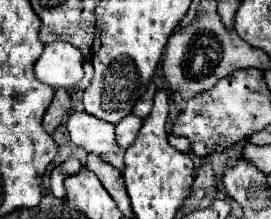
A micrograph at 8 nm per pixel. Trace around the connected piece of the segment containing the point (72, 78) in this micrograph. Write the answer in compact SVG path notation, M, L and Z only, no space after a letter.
M54 42L46 44L42 56L34 66L34 74L40 82L52 88L72 88L84 76L82 62L84 56L78 48L66 42Z

